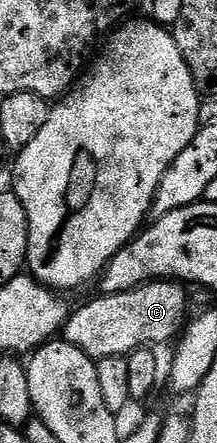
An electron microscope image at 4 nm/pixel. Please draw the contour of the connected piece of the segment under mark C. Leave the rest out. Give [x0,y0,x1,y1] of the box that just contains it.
[61,280,188,362]

